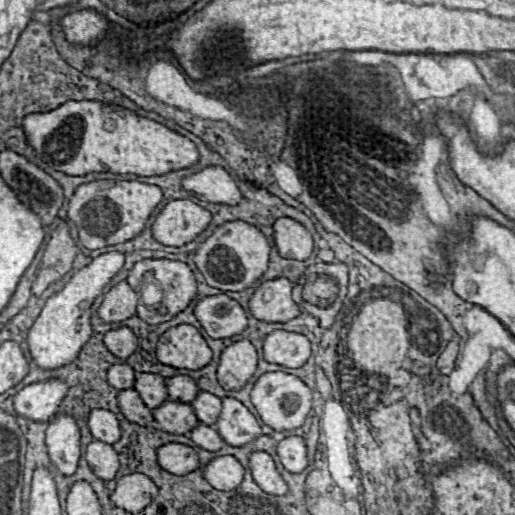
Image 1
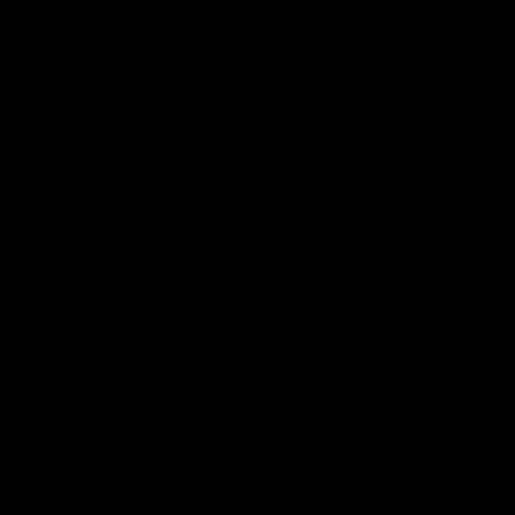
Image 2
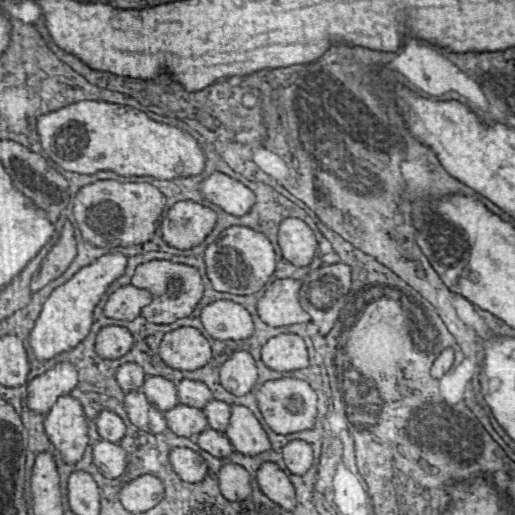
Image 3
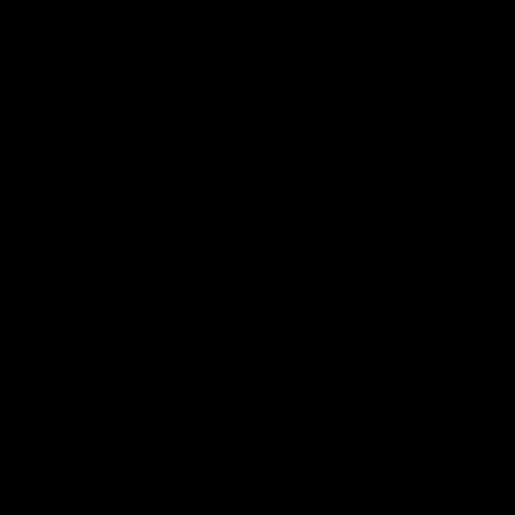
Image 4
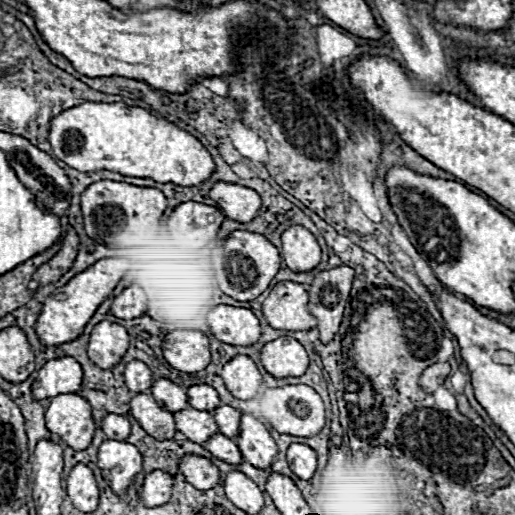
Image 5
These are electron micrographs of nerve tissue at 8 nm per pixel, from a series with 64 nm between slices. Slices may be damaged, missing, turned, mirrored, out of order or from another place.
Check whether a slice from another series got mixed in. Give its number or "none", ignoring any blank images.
none

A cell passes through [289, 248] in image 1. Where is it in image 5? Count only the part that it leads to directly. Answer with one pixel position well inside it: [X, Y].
[301, 250]

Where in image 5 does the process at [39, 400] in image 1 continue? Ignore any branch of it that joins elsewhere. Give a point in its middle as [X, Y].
[61, 376]

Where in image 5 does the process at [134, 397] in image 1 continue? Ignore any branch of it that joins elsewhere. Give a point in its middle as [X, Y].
[158, 423]

